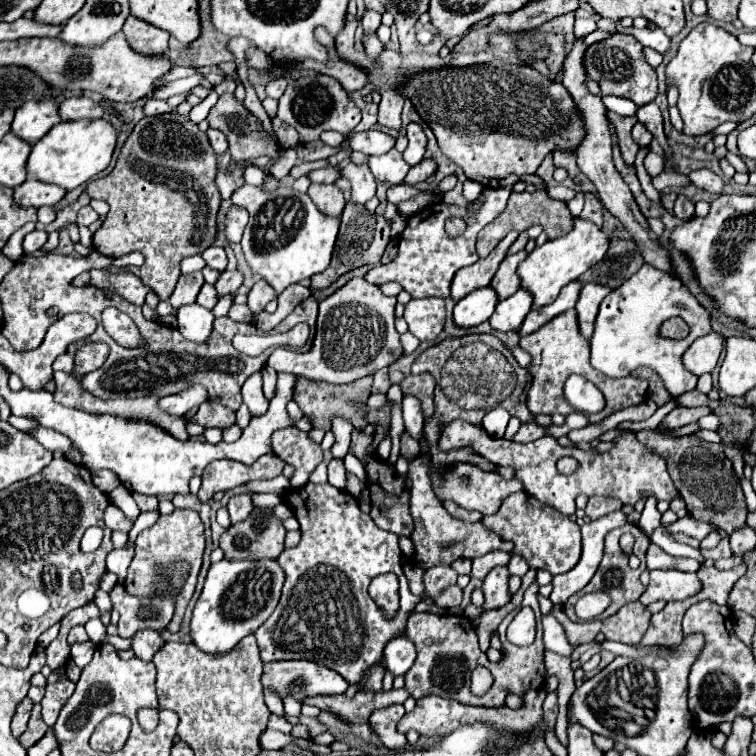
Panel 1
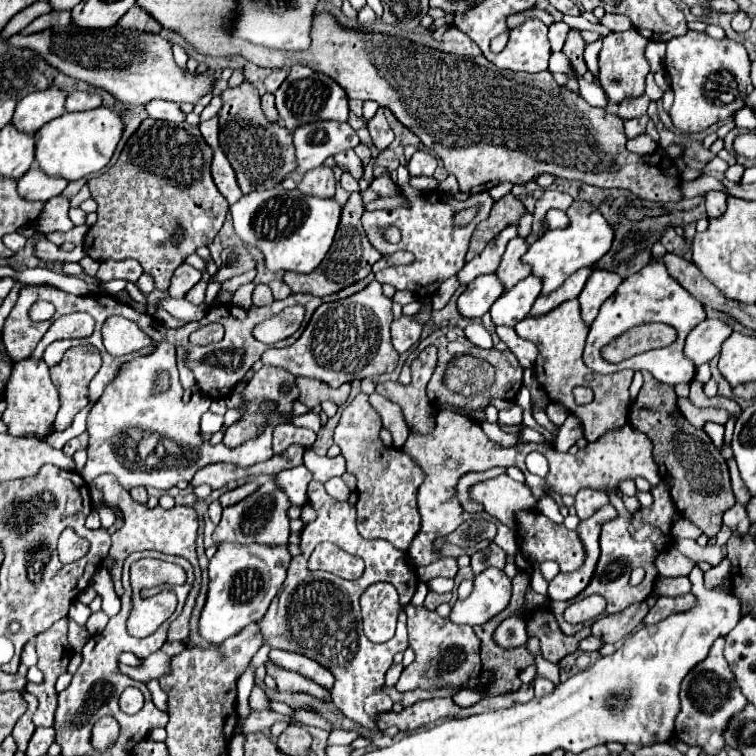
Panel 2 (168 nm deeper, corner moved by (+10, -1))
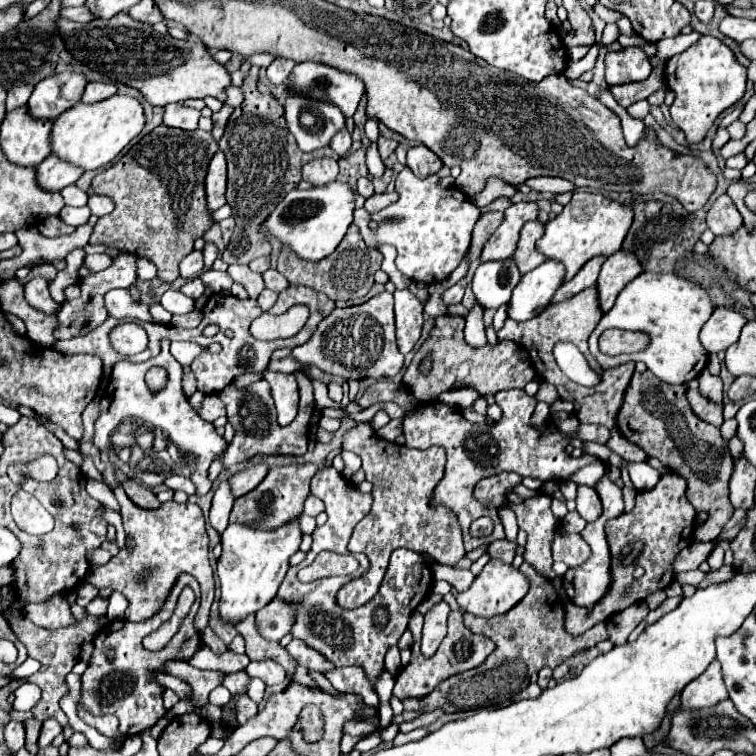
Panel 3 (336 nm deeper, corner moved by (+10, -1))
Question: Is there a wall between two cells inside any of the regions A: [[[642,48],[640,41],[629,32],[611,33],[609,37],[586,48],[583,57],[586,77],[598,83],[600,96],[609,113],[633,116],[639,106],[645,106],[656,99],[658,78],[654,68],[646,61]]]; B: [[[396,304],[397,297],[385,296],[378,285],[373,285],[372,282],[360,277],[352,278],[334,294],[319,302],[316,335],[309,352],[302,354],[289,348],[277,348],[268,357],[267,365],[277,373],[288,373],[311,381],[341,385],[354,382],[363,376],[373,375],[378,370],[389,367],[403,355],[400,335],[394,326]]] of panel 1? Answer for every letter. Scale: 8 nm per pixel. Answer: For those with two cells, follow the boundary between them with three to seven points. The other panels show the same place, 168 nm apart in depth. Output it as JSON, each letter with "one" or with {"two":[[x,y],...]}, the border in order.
{"A":{"two":[[602,97],[606,95],[628,97],[638,106]]},"B":"one"}

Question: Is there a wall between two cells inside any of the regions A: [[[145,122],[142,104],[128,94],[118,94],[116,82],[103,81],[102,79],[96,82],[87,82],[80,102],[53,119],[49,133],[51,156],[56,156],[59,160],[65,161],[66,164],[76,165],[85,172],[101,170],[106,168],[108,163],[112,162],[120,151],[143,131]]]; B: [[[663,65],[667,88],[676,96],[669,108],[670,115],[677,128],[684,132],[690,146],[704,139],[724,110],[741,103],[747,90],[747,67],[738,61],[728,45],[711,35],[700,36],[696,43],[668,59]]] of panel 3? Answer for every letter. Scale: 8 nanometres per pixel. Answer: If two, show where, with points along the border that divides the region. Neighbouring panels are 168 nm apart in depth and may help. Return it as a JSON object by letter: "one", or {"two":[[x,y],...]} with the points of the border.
{"A":{"two":[[117,94],[112,94],[100,101],[80,102]]},"B":"one"}

